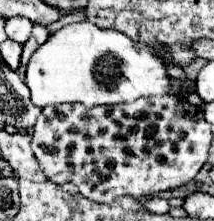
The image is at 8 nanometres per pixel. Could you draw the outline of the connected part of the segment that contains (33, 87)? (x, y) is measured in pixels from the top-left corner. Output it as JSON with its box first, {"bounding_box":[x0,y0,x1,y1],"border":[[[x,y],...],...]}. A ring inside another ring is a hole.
{"bounding_box":[25,20,171,108],"border":[[[87,20],[63,26],[33,52],[27,64],[25,84],[31,90],[31,102],[39,108],[57,106],[63,102],[79,102],[85,106],[117,104],[133,102],[141,96],[171,94],[165,64],[153,54],[149,46],[131,40],[123,32],[103,30]],[[109,58],[115,60],[115,74],[105,76],[105,80],[111,82],[103,82],[103,72],[99,70],[99,64]]]}

